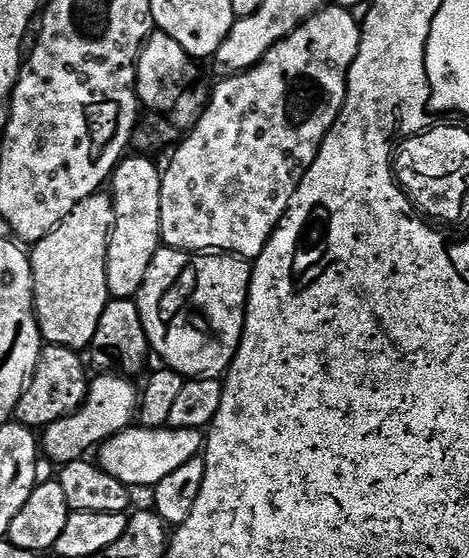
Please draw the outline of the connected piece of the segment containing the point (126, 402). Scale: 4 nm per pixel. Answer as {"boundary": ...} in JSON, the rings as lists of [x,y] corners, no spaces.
{"boundary":[[[104,374],[88,385],[88,398],[84,405],[66,418],[47,425],[42,432],[42,452],[56,466],[83,461],[88,451],[99,449],[105,440],[129,427],[138,416],[138,388],[131,379],[120,374]]]}

